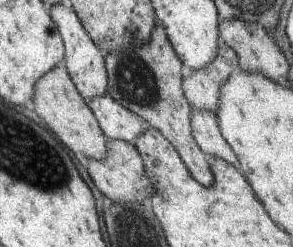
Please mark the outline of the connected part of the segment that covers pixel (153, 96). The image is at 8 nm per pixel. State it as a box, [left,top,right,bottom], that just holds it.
[106,22,213,187]

